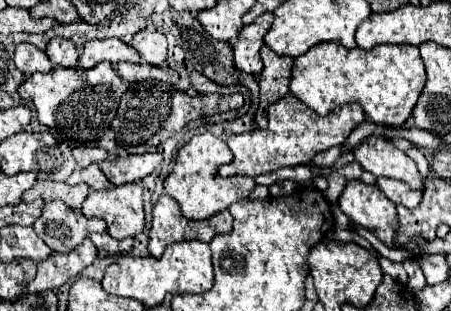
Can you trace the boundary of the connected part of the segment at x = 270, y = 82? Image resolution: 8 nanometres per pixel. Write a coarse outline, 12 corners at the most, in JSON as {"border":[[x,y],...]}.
{"border":[[260,50],[260,108],[256,124],[268,126],[268,106],[290,92],[292,58]]}

